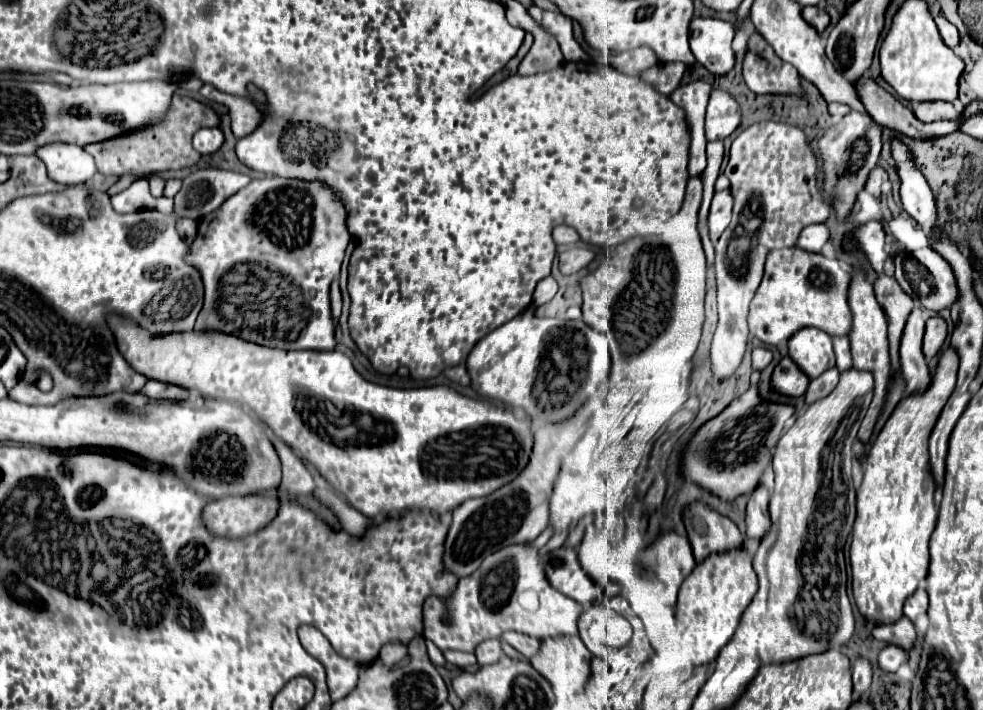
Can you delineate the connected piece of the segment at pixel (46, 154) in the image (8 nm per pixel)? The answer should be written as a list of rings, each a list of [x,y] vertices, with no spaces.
[[[49,143],[35,151],[35,155],[45,163],[49,179],[61,185],[77,185],[87,183],[95,173],[95,163],[83,147]]]

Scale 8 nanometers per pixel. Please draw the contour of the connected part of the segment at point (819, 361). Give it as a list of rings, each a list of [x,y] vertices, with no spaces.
[[[807,327],[805,331],[797,331],[797,335],[789,339],[789,357],[809,379],[815,379],[823,371],[835,367],[833,339],[823,331],[811,327]]]

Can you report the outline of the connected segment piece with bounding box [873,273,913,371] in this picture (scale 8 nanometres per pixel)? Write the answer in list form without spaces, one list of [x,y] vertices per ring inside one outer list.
[[[881,273],[877,281],[873,283],[875,297],[881,305],[881,309],[887,315],[889,323],[889,351],[891,351],[891,363],[893,369],[899,371],[899,339],[905,327],[905,319],[909,317],[913,309],[913,299],[899,287],[895,277]]]

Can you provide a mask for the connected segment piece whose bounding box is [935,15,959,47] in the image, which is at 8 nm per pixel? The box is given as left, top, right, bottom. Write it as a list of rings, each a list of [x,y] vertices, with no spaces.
[[[943,15],[935,17],[935,23],[937,23],[937,27],[939,27],[939,33],[941,33],[941,37],[943,37],[945,45],[955,47],[955,45],[959,43],[959,33],[957,33],[957,27],[955,27],[955,25],[951,25],[951,23],[949,23]]]

